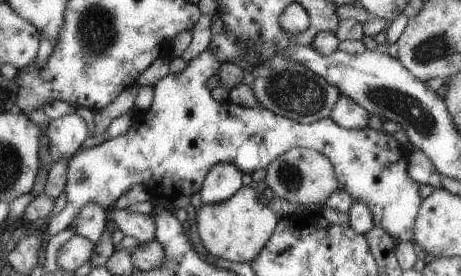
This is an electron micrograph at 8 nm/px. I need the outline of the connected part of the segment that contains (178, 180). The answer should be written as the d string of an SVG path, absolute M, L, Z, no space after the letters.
M208 49L202 50L186 63L181 72L168 73L156 82L148 110L133 114L131 125L125 134L72 155L66 165L67 177L64 187L66 202L52 220L46 221L43 230L48 236L52 237L66 229L74 222L76 213L82 210L86 203L96 203L106 209L135 185L141 185L152 197L159 199L190 196L199 192L207 172L216 163L233 164L241 173L250 175L258 168L265 169L276 156L282 155L289 148L302 147L315 150L331 161L338 177L338 188L351 196L353 201L367 205L374 225L387 232L395 241L412 240L415 218L422 202L418 194L420 184L408 177L406 164L409 152L400 146L391 134L379 133L368 126L358 130L340 128L328 117L302 124L271 113L262 107L247 108L231 102L221 102L216 100L216 96L212 96L212 88L208 88L208 78L219 68L220 64L216 57L213 57Z

